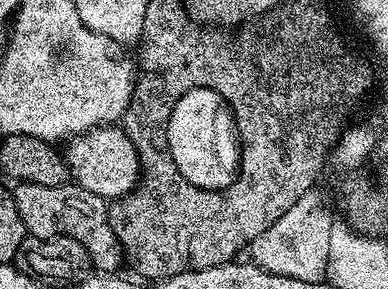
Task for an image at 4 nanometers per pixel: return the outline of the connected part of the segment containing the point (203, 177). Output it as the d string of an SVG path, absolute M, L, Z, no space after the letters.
M196 87L183 93L183 97L175 101L175 109L171 109L171 121L167 125L167 145L171 149L171 157L184 179L202 191L222 191L233 183L235 171L232 166L224 165L227 151L217 133L223 113L220 96L206 87Z

